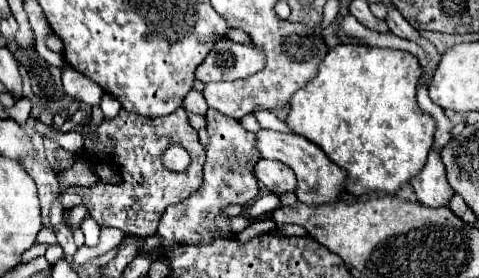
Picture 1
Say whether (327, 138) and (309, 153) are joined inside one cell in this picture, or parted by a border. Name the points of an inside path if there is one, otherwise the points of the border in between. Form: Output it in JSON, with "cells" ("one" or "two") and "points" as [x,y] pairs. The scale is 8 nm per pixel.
{"cells":"two","points":[[294,133],[304,136],[304,138],[319,146],[334,164],[347,170],[346,192]]}

